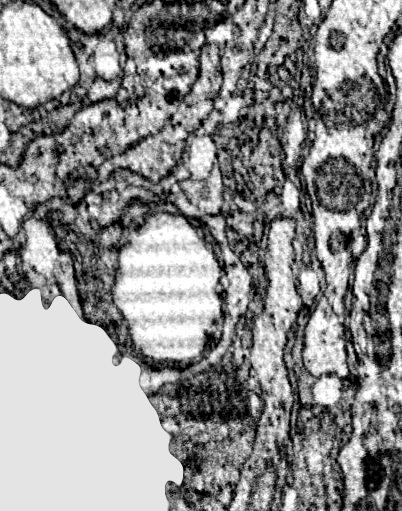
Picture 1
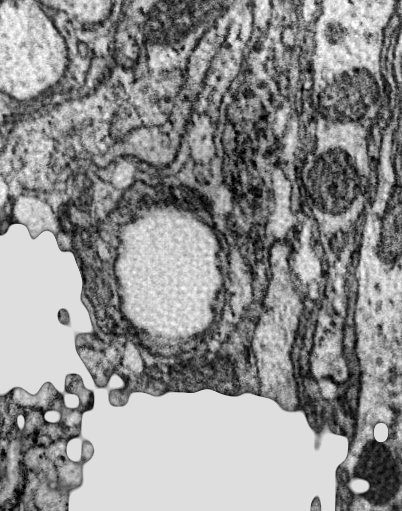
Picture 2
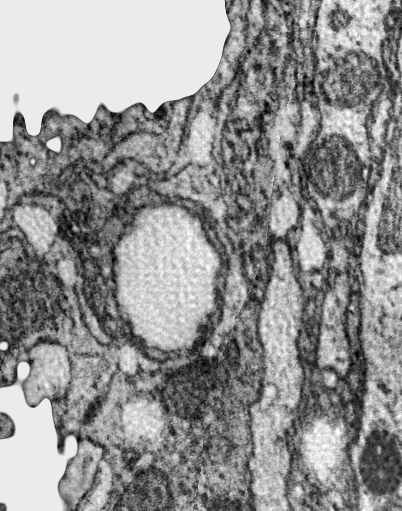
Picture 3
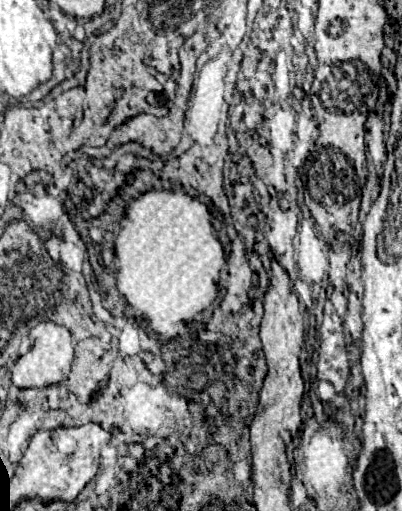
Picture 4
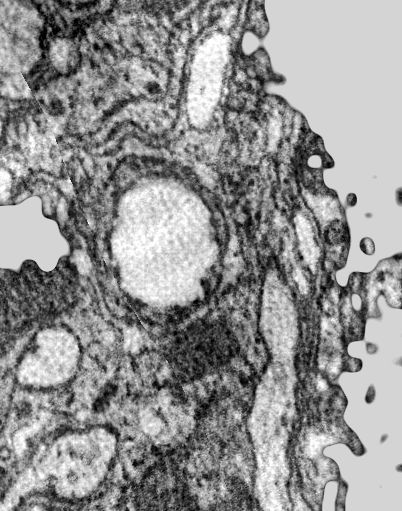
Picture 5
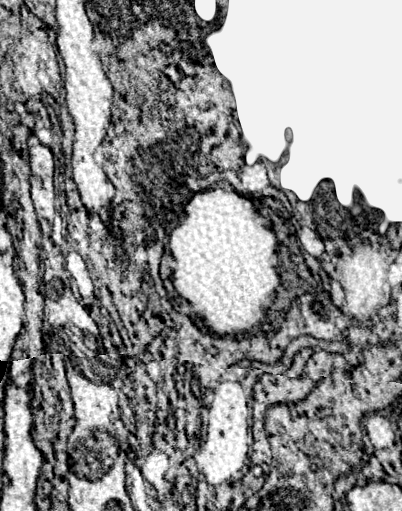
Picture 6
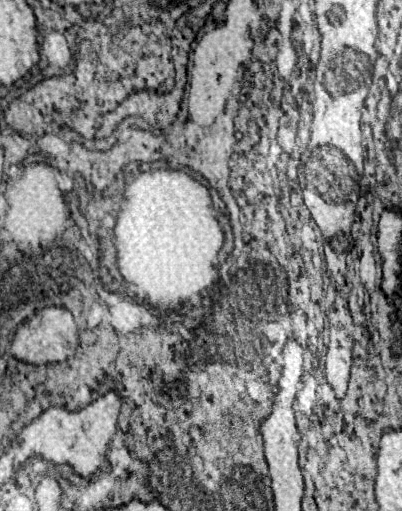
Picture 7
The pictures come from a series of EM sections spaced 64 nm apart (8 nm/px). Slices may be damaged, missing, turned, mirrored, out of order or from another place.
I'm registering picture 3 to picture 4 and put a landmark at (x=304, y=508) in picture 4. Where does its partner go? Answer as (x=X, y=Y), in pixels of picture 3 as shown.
(x=306, y=496)

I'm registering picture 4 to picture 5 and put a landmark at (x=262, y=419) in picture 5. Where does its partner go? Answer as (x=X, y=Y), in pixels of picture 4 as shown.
(x=267, y=428)

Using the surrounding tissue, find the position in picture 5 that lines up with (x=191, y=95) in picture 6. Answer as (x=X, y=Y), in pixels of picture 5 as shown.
(x=181, y=422)

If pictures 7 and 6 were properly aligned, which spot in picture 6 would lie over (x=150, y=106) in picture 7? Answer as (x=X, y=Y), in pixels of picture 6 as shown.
(x=285, y=397)

